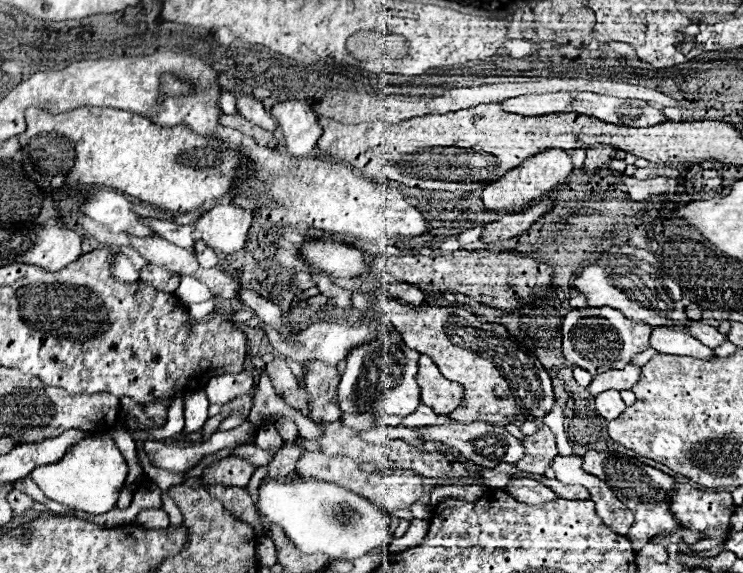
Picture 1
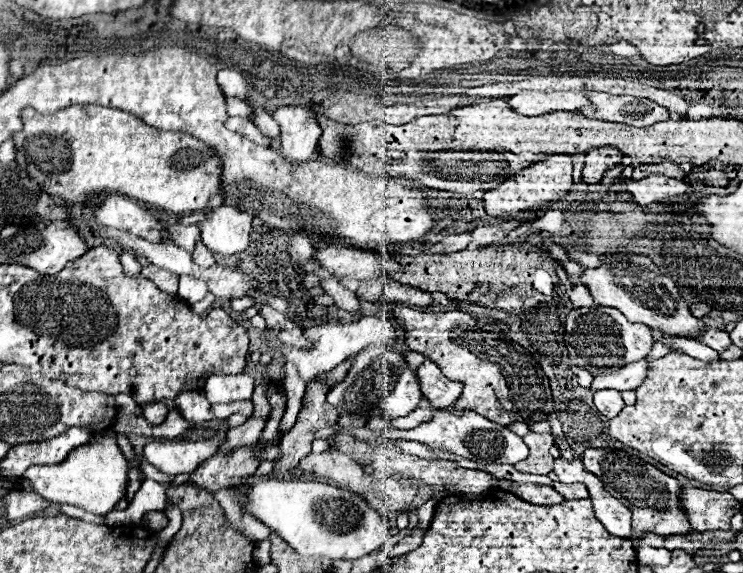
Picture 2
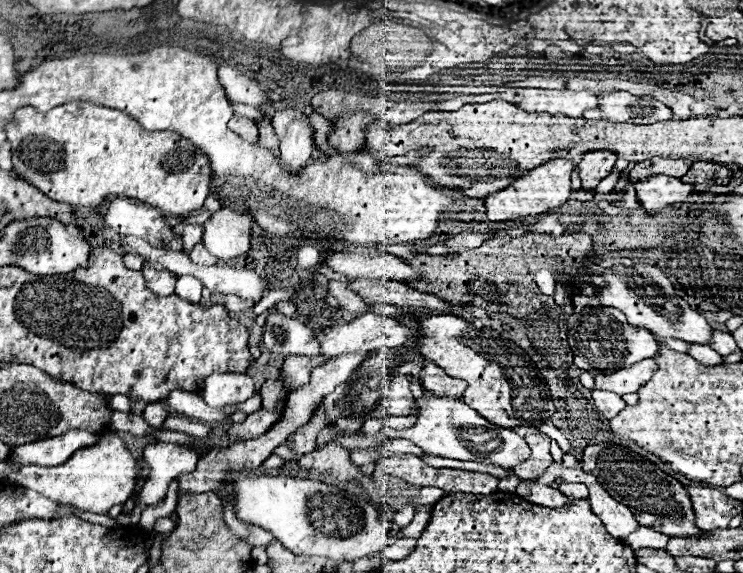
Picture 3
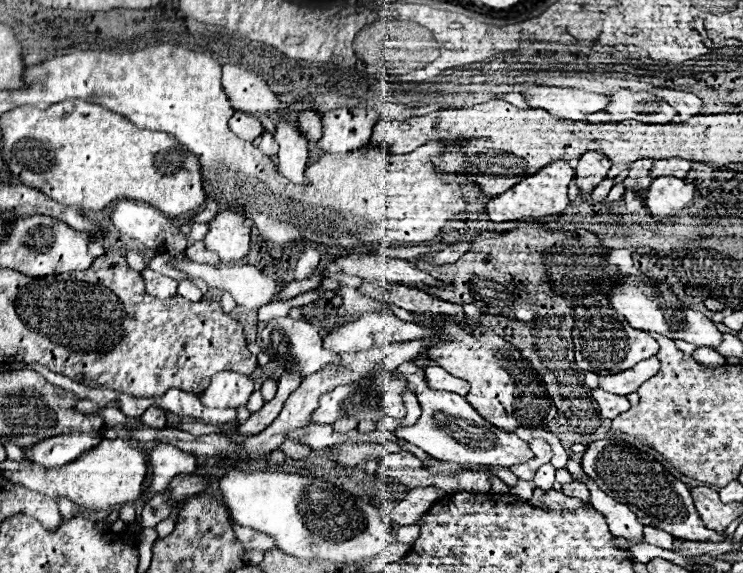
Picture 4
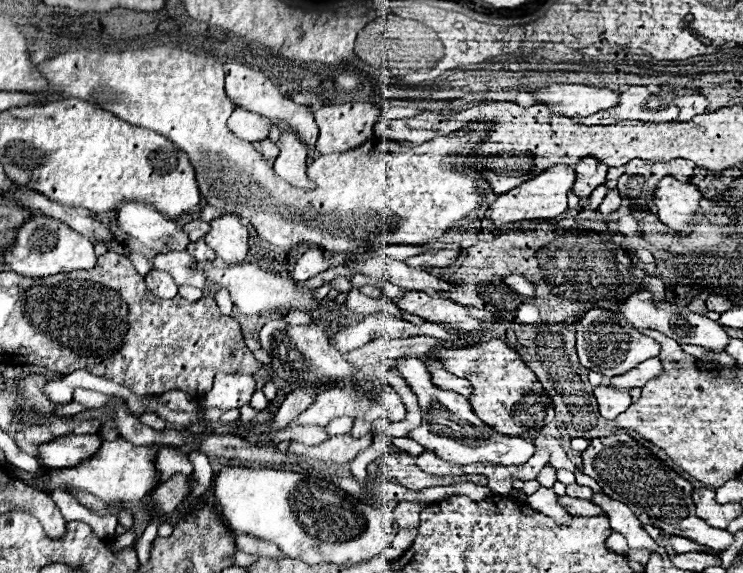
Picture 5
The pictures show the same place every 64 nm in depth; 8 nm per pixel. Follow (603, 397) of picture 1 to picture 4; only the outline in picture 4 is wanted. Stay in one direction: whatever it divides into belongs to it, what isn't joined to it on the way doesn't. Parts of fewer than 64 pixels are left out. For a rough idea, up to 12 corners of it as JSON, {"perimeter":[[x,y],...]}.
{"perimeter":[[594,388],[604,418],[616,418],[630,408],[626,396]]}

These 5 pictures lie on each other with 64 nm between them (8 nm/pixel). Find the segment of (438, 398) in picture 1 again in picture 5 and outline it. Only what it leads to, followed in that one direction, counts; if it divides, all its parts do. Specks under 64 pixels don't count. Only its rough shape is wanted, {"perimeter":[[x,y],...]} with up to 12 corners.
{"perimeter":[[430,370],[434,386],[458,392],[468,398],[472,392],[468,380],[446,372]]}

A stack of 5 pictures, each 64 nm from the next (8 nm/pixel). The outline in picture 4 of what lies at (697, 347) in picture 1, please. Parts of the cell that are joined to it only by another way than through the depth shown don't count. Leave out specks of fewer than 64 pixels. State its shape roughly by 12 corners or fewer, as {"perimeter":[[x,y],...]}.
{"perimeter":[[696,348],[694,356],[704,366],[722,366],[726,358],[712,348]]}

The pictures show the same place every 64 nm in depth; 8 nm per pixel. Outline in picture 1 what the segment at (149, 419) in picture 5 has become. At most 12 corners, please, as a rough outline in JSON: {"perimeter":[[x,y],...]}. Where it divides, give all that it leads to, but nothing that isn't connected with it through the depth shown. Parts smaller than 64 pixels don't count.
{"perimeter":[[158,402],[144,406],[148,418],[158,426],[166,422],[166,406]]}

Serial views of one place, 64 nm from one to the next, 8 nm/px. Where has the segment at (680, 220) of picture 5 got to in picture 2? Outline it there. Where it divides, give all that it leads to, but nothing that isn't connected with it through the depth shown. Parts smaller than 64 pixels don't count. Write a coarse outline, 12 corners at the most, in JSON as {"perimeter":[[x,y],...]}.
{"perimeter":[[668,176],[628,180],[634,201],[645,207],[690,192]]}

